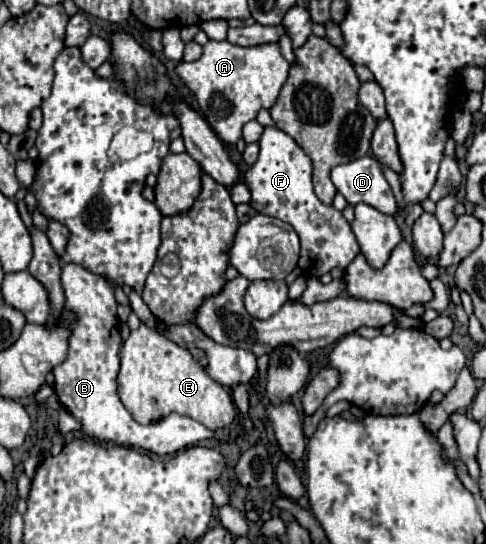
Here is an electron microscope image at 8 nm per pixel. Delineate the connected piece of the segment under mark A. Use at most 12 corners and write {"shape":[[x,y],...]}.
{"shape":[[207,41],[175,71],[225,143],[287,81],[279,45]]}

